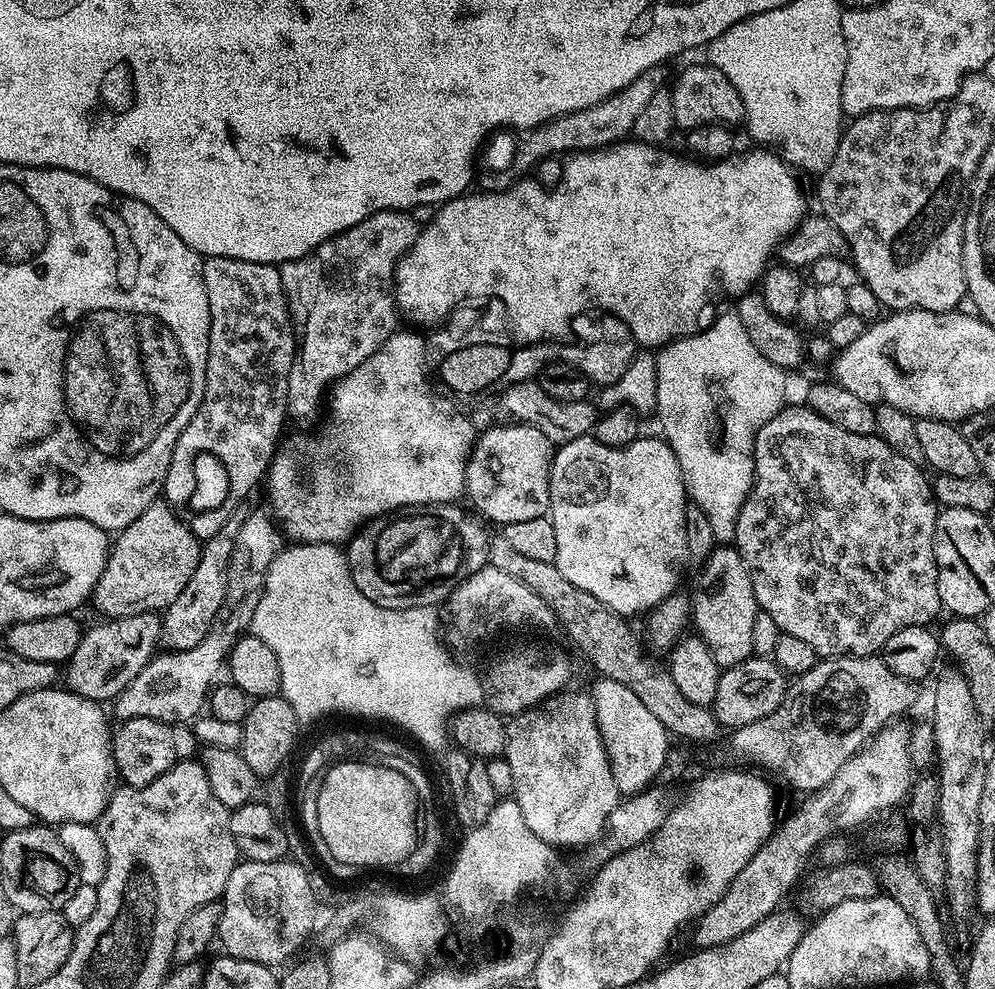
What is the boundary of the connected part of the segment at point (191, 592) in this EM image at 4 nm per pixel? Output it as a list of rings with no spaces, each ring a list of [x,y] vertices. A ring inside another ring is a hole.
[[[229,522],[203,541],[200,549],[200,561],[198,566],[194,566],[194,574],[190,574],[190,582],[186,582],[182,594],[178,594],[178,598],[174,598],[174,602],[170,602],[170,606],[163,609],[160,639],[165,649],[184,651],[198,646],[198,642],[202,642],[202,638],[206,638],[206,634],[226,598],[230,554],[234,550],[234,538],[238,538],[239,529],[239,523]]]

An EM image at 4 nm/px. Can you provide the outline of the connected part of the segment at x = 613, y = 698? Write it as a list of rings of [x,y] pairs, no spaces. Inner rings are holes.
[[[612,680],[600,683],[602,684],[597,686],[596,692],[594,691],[594,699],[597,720],[604,739],[604,748],[608,751],[614,782],[621,797],[639,796],[659,777],[663,763],[670,753],[669,732],[653,714],[650,714],[649,707],[634,694],[633,690]]]

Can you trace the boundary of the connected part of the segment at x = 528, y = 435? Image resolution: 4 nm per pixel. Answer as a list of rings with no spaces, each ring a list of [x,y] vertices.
[[[519,422],[504,423],[508,424],[501,428],[489,426],[475,437],[464,471],[466,496],[476,503],[485,521],[493,520],[497,526],[549,515],[548,483],[554,455],[554,445],[542,430]]]

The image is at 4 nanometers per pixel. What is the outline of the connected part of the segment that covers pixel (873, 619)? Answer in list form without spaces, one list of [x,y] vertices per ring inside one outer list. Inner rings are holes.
[[[785,406],[777,416],[770,418],[770,422],[766,422],[766,426],[762,426],[760,432],[756,433],[754,466],[756,477],[752,480],[752,492],[738,514],[734,544],[739,548],[741,558],[752,569],[752,585],[759,611],[769,612],[774,622],[778,622],[781,632],[794,634],[794,638],[804,639],[809,646],[814,646],[817,657],[820,658],[875,656],[891,636],[898,634],[898,630],[910,626],[928,626],[933,623],[931,620],[942,612],[942,605],[938,598],[934,554],[938,505],[936,496],[932,493],[929,477],[924,477],[925,469],[921,465],[910,462],[910,458],[902,458],[902,454],[898,454],[885,440],[880,439],[879,435],[850,434],[850,430],[842,430],[842,426],[834,426],[834,422],[822,418],[813,408]]]

